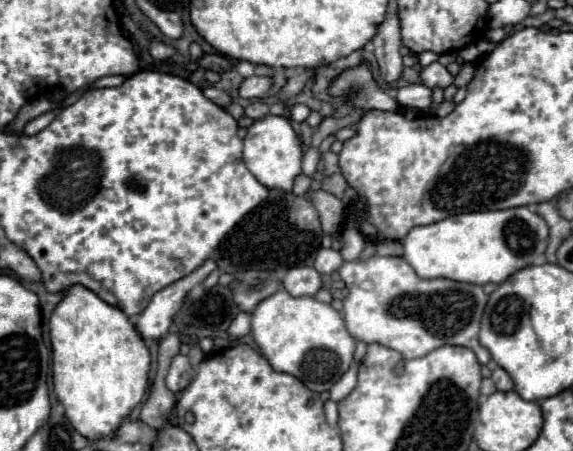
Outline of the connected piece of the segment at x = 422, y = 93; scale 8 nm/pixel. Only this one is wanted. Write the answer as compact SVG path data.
M410 84L396 90L396 100L404 108L426 110L432 104L432 90L424 84Z

